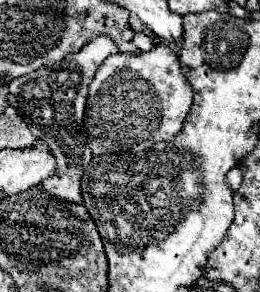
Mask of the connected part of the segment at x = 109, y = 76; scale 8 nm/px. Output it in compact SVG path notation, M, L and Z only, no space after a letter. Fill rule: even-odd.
M155 45L149 53L141 55L123 55L123 53L109 55L97 69L95 79L89 83L83 133L87 137L87 143L91 145L93 155L145 151L159 141L175 139L189 113L191 101L193 101L191 87L187 87L187 79L181 73L179 59L167 45Z

